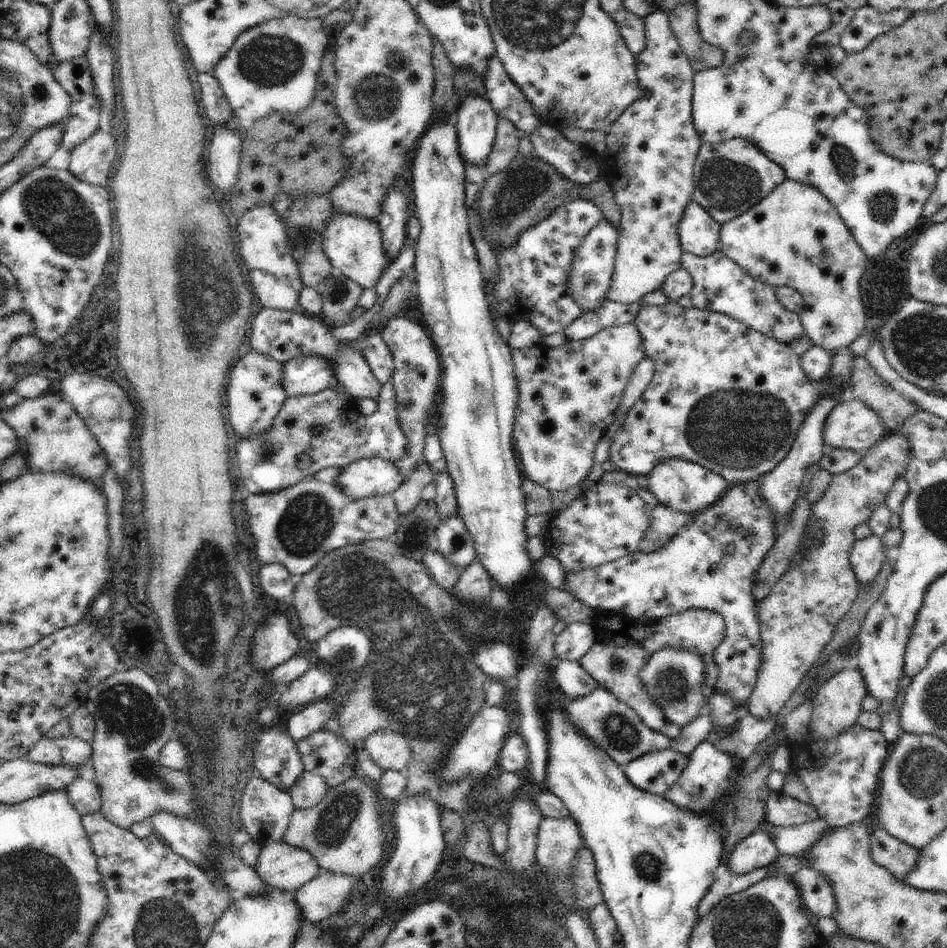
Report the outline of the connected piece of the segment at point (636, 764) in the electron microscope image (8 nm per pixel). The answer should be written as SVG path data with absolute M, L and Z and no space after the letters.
M671 742L661 751L654 751L634 759L623 771L636 787L660 796L678 780L688 757L674 752Z

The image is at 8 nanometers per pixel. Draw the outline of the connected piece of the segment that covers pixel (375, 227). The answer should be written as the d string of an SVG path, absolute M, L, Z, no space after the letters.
M334 208L330 218L323 233L323 249L334 270L344 273L363 289L375 288L380 276L392 262L385 253L378 222L352 215L341 215L336 213Z

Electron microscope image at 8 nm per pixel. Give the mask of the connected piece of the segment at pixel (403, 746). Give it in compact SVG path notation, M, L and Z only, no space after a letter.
M390 729L373 732L364 739L362 747L384 771L392 769L405 772L413 754L410 740Z

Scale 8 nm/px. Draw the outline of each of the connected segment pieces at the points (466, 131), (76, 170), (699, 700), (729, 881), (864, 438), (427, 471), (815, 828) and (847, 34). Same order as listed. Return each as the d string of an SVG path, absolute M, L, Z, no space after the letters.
M470 93L462 97L455 125L461 159L466 164L484 168L495 141L498 119L486 96Z
M98 129L88 140L85 140L72 151L71 161L67 169L81 181L106 188L106 182L109 185L110 180L112 180L111 177L114 172L112 162L114 160L116 160L116 142L114 142L114 138Z
M675 648L655 652L640 673L651 699L663 710L665 718L685 727L703 712L707 694L711 689L705 684L705 661L701 655Z
M761 868L745 875L735 875L728 870L719 874L709 886L708 892L699 902L697 916L701 921L709 912L716 908L723 898L738 894L768 876L770 868Z
M847 397L832 410L823 428L824 446L865 453L887 435L881 416L860 399Z
M423 458L411 477L393 492L399 515L404 516L414 511L414 508L421 501L420 492L427 484L434 482L433 477L430 465Z
M820 818L800 826L781 827L764 823L761 828L772 837L779 854L795 857L804 854L805 850L811 844L819 841L826 831L834 829Z
M870 5L855 11L848 28L840 37L840 46L847 54L862 52L876 37L902 26L913 15L908 9L880 12Z

